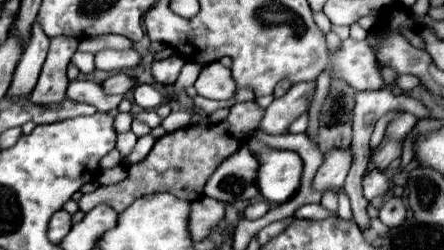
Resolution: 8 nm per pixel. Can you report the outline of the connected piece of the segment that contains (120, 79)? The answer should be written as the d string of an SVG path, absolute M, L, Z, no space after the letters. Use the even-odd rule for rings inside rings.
M117 73L117 75L109 77L109 79L103 83L103 89L105 89L105 93L109 93L109 95L125 95L127 91L133 89L133 79L127 77L125 73Z

